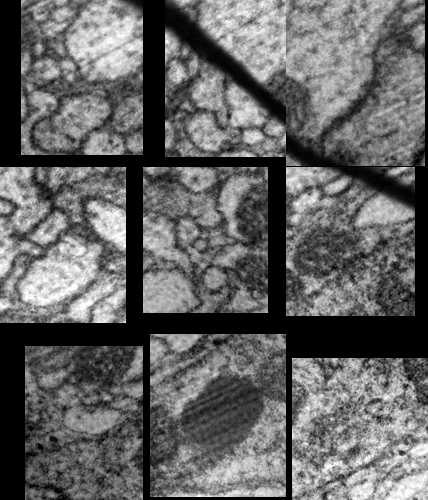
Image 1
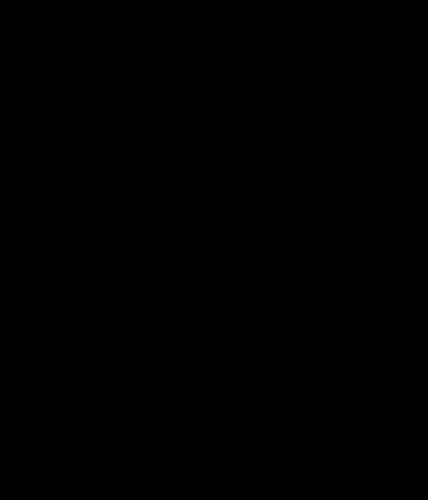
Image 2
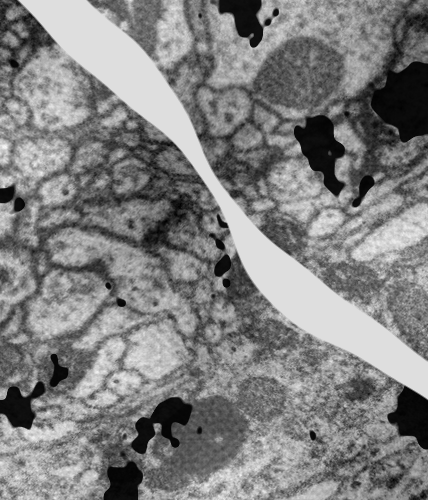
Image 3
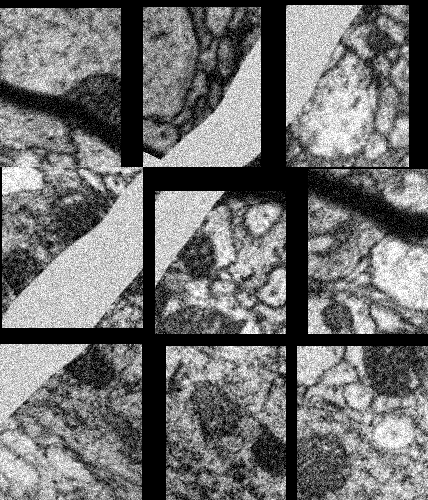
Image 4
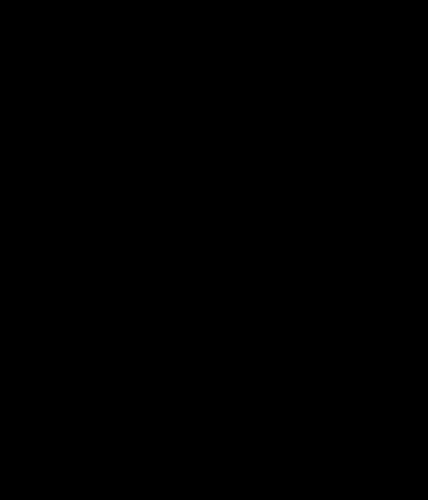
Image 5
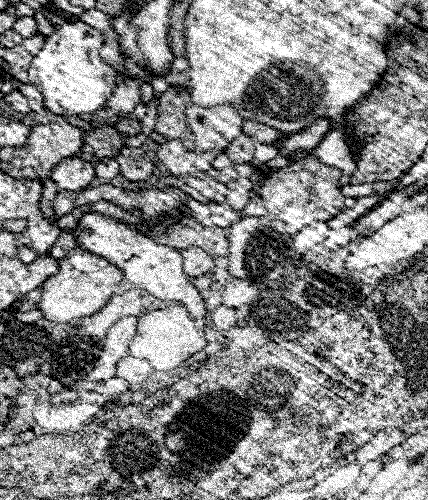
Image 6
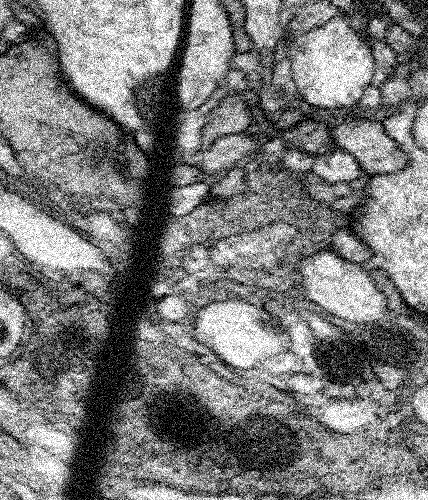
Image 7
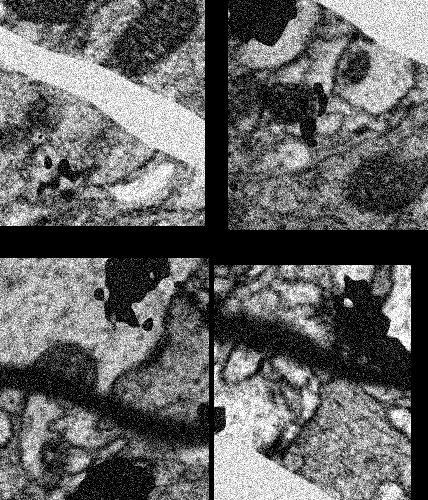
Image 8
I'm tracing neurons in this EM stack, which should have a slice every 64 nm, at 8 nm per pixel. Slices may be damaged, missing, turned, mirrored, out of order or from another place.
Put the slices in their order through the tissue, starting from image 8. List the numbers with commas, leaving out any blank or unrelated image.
8, 4, 7, 1, 6, 3

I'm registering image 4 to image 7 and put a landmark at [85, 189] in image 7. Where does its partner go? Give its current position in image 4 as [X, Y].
[19, 134]

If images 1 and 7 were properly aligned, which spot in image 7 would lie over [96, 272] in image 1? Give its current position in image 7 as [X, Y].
[301, 289]

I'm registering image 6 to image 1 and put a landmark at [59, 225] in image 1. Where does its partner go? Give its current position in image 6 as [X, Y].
[70, 246]

